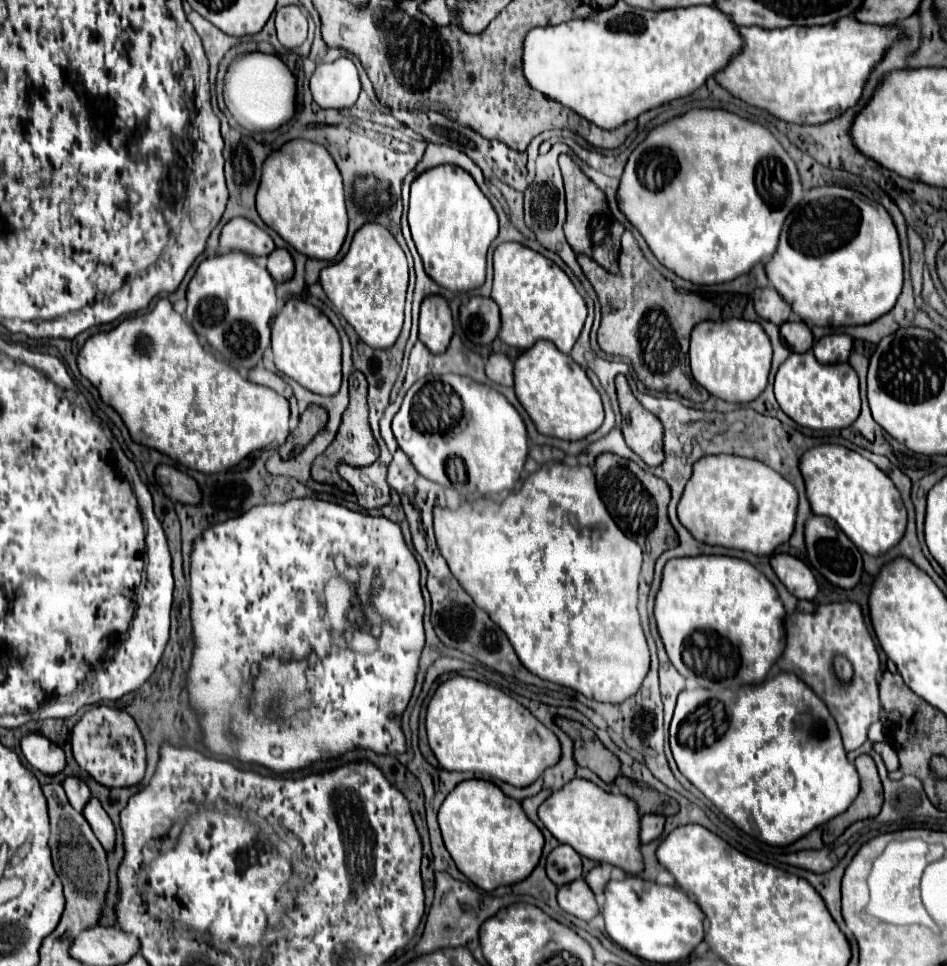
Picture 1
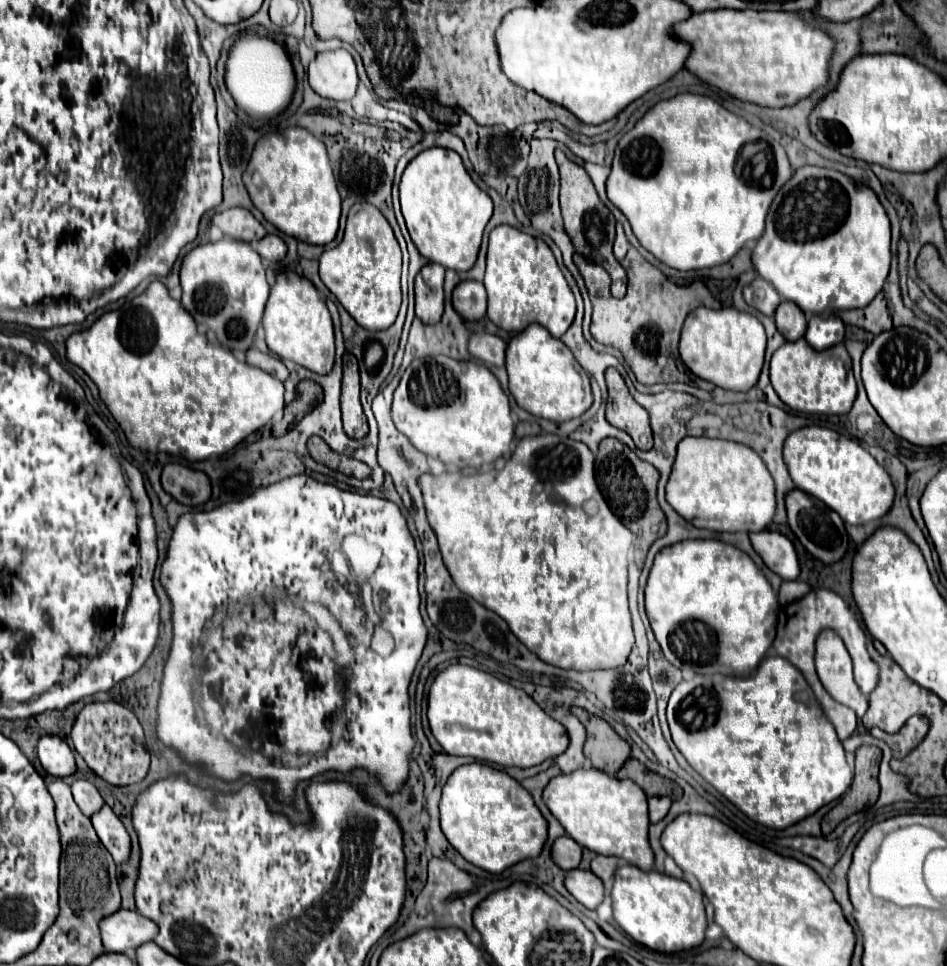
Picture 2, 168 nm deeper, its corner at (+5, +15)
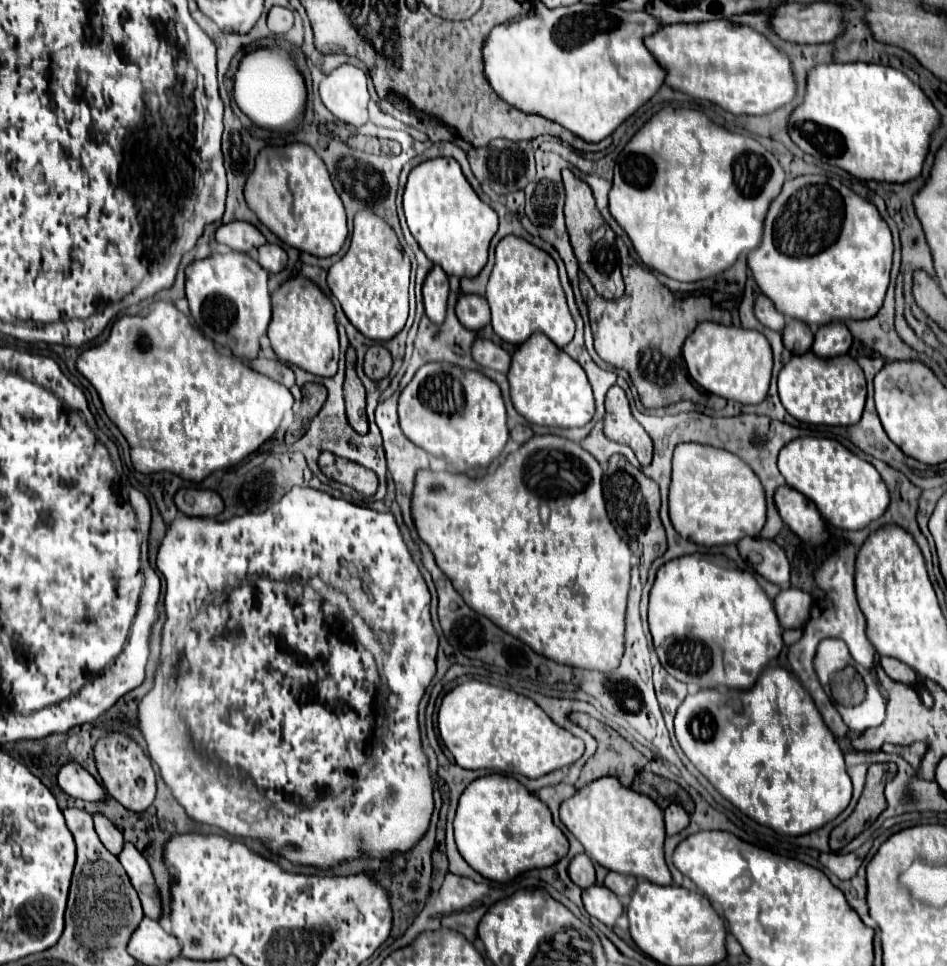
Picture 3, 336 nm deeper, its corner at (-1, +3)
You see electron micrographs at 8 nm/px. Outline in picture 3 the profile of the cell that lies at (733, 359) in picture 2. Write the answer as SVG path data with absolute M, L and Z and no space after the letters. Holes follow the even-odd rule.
M704 321L690 333L682 353L690 377L708 393L744 405L756 405L766 399L772 377L772 349L762 333L734 325L726 327L720 323Z

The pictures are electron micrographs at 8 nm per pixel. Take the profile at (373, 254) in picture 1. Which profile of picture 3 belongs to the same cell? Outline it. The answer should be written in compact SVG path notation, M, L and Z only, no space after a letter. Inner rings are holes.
M362 211L354 217L352 245L346 255L328 269L328 287L332 295L340 301L342 311L350 319L350 323L368 339L388 341L398 335L408 319L408 279L410 279L410 259L402 251L402 245L394 233L394 229L376 213Z

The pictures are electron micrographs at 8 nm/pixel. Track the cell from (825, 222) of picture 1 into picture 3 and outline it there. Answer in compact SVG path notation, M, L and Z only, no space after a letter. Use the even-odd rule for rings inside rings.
M800 175L794 179L786 179L784 187L780 191L780 195L772 201L768 215L764 219L764 235L762 235L762 243L760 247L756 247L754 251L748 253L748 267L752 271L752 277L756 281L756 285L760 287L760 291L770 297L770 301L774 301L774 307L792 319L800 319L810 327L813 334L818 328L830 321L846 321L846 319L870 319L878 313L878 309L882 307L886 289L888 289L888 281L890 281L890 265L892 265L892 235L890 229L886 225L886 221L880 217L878 209L862 199L860 195L856 195L852 189L848 189L846 185L842 185L838 179L832 179L828 175Z

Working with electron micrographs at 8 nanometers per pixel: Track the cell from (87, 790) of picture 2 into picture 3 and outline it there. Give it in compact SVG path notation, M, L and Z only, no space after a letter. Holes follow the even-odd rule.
M94 815L94 827L96 827L96 833L100 837L100 841L104 843L104 847L112 853L112 855L118 855L122 851L122 845L126 843L122 833L102 815Z

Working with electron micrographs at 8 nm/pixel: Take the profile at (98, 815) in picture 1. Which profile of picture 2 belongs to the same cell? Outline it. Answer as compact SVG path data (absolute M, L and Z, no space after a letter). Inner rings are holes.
M104 805L100 811L92 815L92 825L102 841L102 845L110 851L116 863L122 863L130 855L130 837L122 825L122 821L116 817L116 813Z

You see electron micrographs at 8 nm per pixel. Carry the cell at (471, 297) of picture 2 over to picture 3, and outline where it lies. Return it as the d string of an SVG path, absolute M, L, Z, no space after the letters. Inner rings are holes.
M462 295L456 303L456 315L470 331L480 331L490 323L490 309L480 295Z

